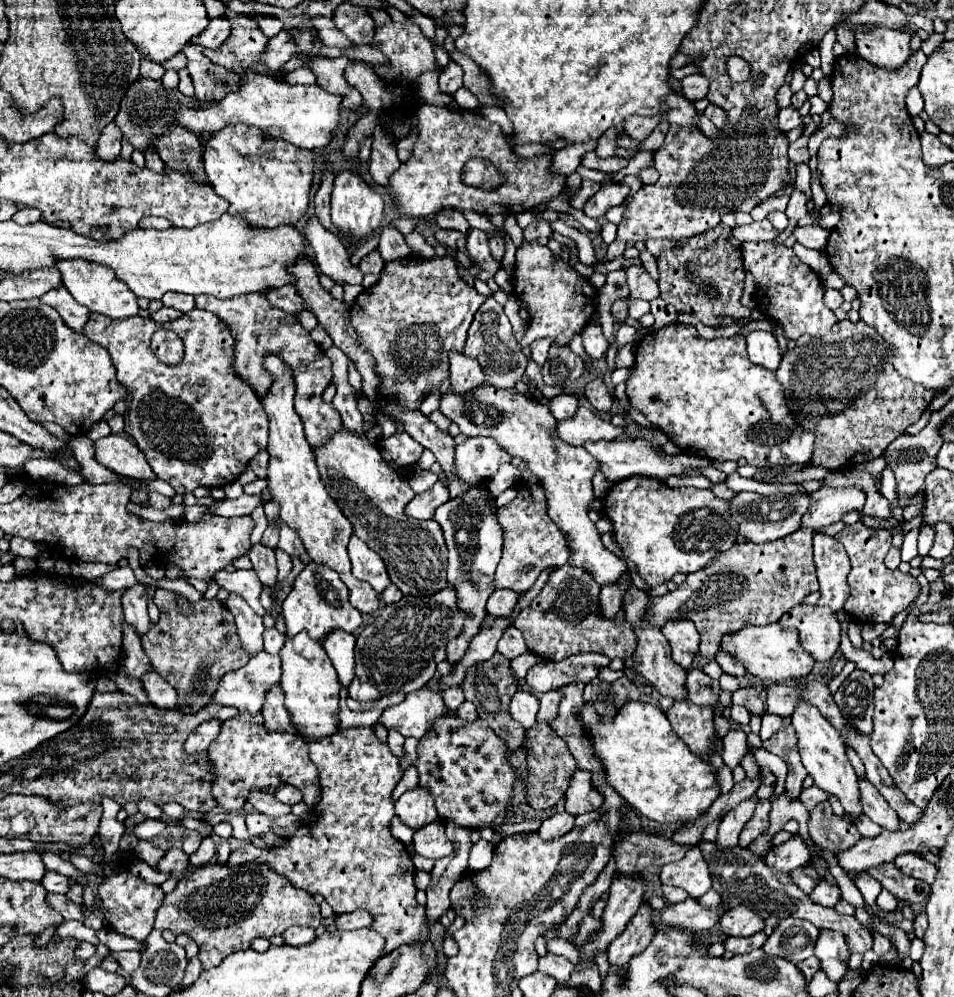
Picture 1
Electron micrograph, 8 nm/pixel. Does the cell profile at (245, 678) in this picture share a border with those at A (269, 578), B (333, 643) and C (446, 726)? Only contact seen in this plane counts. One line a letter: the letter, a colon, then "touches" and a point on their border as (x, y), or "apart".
A: apart
B: apart
C: apart

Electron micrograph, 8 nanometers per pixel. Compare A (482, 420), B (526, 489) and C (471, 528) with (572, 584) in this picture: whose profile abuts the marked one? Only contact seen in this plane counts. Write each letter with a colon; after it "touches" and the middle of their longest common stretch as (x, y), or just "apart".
A: touches (587, 571)
B: touches (561, 566)
C: apart

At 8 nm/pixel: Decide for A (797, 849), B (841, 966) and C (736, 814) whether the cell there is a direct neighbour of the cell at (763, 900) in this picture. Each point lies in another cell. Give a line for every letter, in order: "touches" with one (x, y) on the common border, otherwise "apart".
A: touches (773, 868)
B: touches (842, 934)
C: touches (724, 847)

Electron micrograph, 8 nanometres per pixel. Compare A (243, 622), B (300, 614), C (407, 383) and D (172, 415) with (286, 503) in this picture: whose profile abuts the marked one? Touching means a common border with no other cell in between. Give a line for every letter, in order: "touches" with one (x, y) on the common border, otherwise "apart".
A: apart
B: touches (342, 582)
C: apart
D: touches (268, 422)

